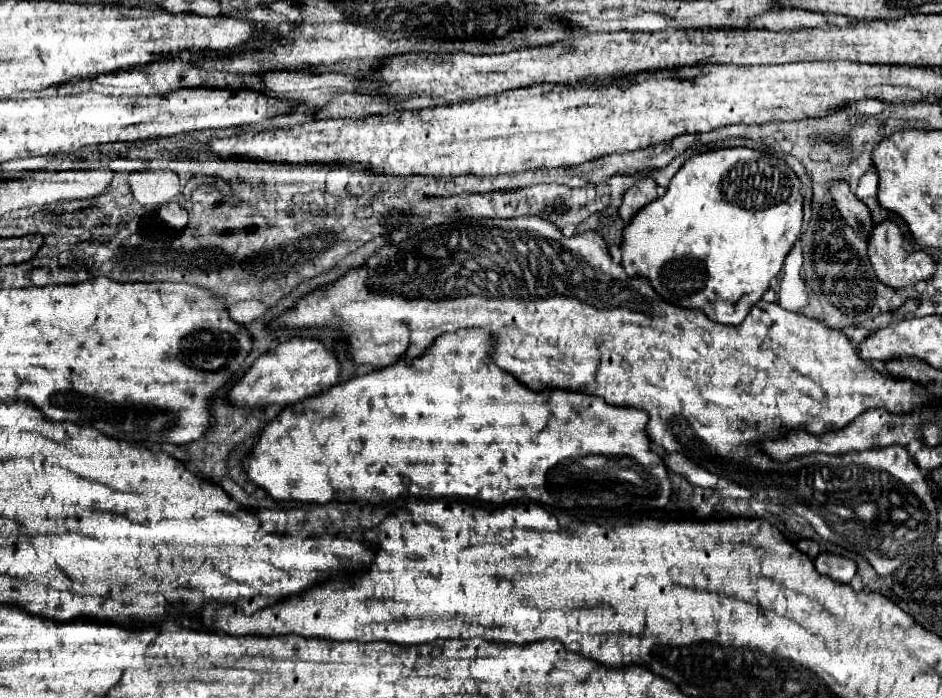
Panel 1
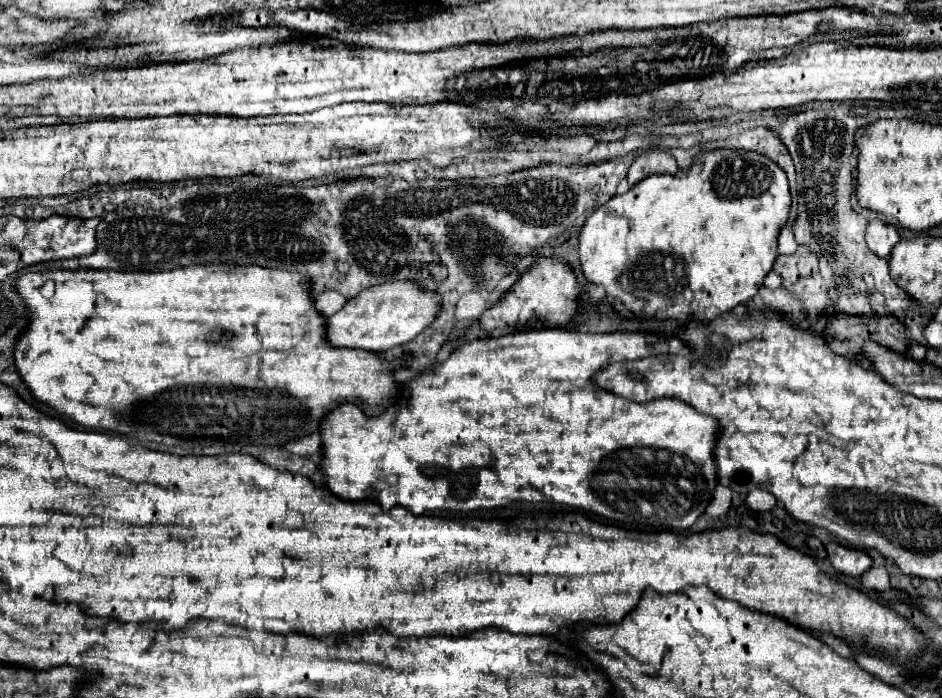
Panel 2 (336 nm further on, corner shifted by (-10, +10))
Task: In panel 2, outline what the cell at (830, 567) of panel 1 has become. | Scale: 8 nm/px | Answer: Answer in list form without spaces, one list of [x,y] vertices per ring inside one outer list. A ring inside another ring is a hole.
[[[833,544],[833,546],[829,546],[827,554],[829,554],[833,568],[847,576],[861,576],[863,572],[867,572],[871,568],[871,558],[861,550]]]

